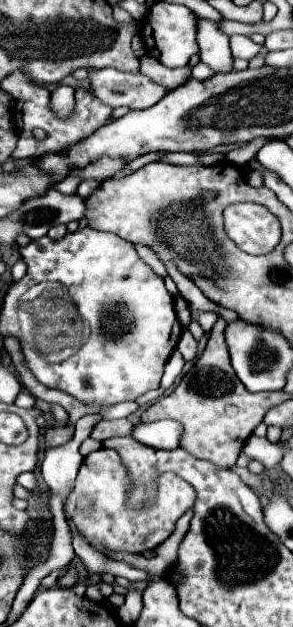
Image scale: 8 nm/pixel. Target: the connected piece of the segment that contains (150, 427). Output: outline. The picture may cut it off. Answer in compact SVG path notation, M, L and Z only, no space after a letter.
M159 420L153 424L137 424L133 428L133 438L145 446L159 450L175 450L181 446L183 426L177 420Z

